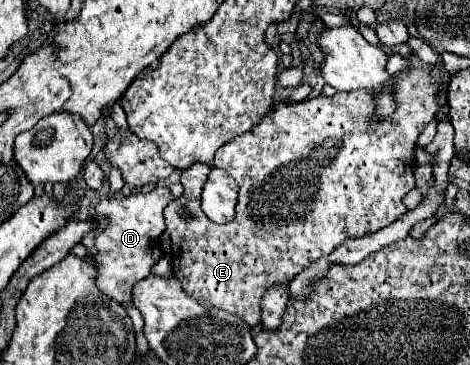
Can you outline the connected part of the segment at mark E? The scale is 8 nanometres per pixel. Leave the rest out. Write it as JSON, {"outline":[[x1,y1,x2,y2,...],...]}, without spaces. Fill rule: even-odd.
{"outline":[[409,67,397,75,393,75,393,79,389,81,395,87,393,93,393,101,397,103,393,115,389,119,377,119,375,117,375,95,369,89,357,89,357,91,349,91,349,93,335,93,333,97,325,97,319,95,315,99,307,99,305,103,297,103,297,105,287,105,287,103,275,103,275,107,271,109,269,115,265,115,265,119,253,127,253,131,239,135,239,139,229,141,227,145,223,145,221,149,217,149,215,159,211,165,207,163,195,163,189,169,183,171,181,175,181,185,185,187,185,193,179,199,173,199,167,207,165,207,165,225,167,225,167,233,171,237,171,249,173,249,173,273,177,275,177,279,183,283,185,291,197,299,199,303,205,303,207,307,217,307,217,309,225,309,229,313,241,315,251,327,259,321,261,315,261,295,277,285,277,283,289,283,297,273,301,273,307,265,311,265,311,261,329,255,337,245,341,245,345,239,353,239,353,237,363,237,367,235,367,231,379,231,383,227,387,227,389,223,393,223,395,219,399,219,405,213,405,205,403,205,403,195,409,193,415,187,415,147,417,147,417,137,419,133,425,129,425,125,435,117,437,113,437,101,435,101,435,93,437,87,433,83,431,71,429,69,417,69,417,67],[211,169,225,169,239,185,239,203,237,203,237,215,231,223,225,225,217,225,211,219,207,219,207,215,201,209,201,191,203,185,207,181,207,175],[181,209,189,211,189,219,185,221,185,217,181,215]]}

